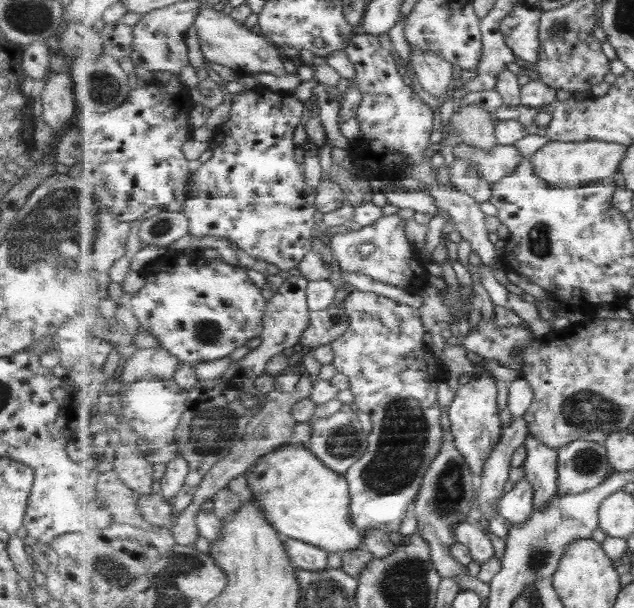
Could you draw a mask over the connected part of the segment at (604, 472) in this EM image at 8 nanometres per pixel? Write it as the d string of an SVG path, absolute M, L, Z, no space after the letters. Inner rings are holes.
M581 439L570 443L558 450L559 495L585 493L616 472L604 444Z

